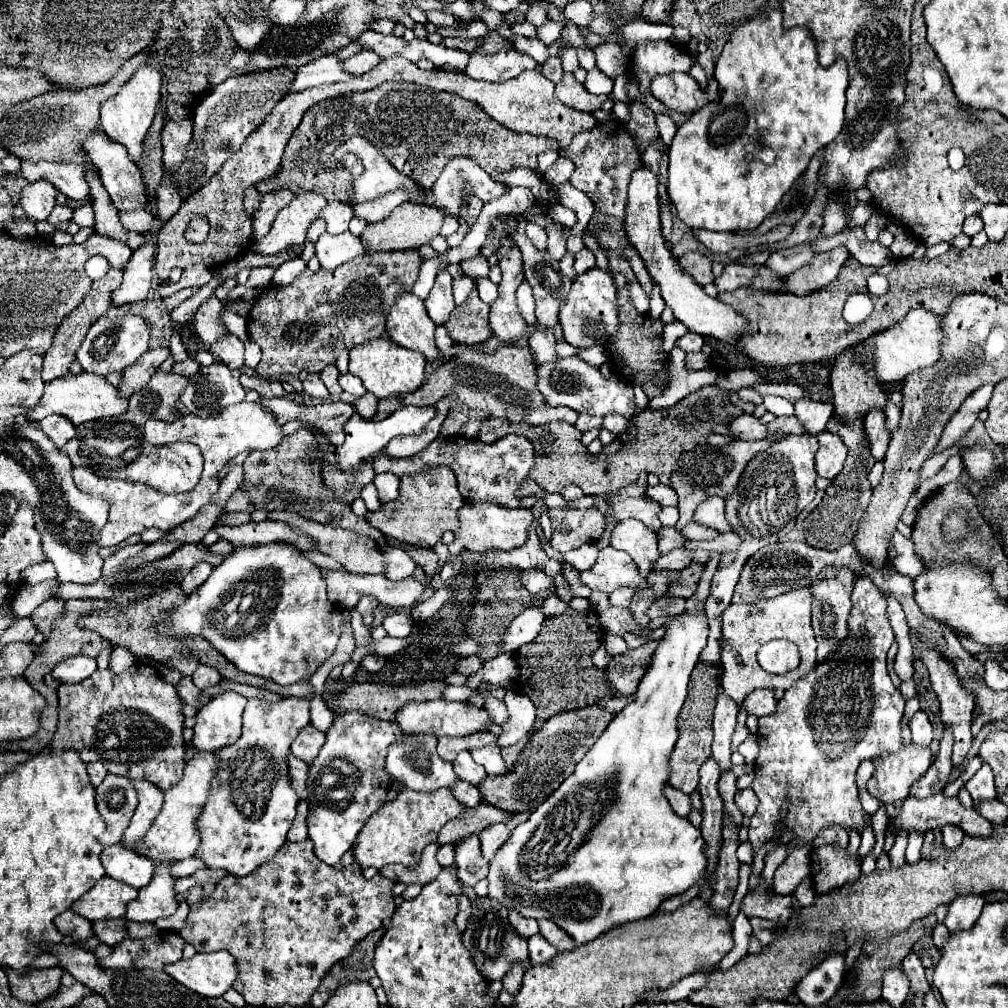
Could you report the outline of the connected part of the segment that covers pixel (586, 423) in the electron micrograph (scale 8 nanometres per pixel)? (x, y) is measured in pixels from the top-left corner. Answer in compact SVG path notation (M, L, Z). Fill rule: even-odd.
M578 415L578 421L574 425L578 431L588 431L594 427L602 427L602 417L590 417L590 415Z

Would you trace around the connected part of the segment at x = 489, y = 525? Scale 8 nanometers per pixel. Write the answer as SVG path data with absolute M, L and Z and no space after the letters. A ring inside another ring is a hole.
M464 503L458 511L458 529L454 531L454 541L450 543L450 555L456 559L464 551L484 553L488 549L516 549L522 547L528 539L528 528L533 520L531 509L504 509L494 503Z

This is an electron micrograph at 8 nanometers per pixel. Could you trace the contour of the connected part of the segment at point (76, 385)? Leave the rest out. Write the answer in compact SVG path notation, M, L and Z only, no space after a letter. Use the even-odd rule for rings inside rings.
M80 373L80 375L64 375L58 377L50 383L46 383L46 391L40 399L40 403L32 409L28 409L26 417L30 421L40 421L46 415L62 415L66 417L74 427L78 427L84 421L94 421L94 419L102 419L102 417L112 417L112 415L122 415L128 407L126 399L118 397L118 391L114 385L110 385L102 375L94 375L94 373Z

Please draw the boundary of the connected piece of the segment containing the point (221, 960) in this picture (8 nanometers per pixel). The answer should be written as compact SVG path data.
M228 951L196 953L192 959L166 965L164 971L204 997L222 997L238 977L238 965Z

